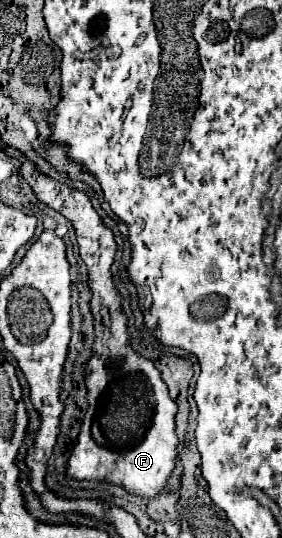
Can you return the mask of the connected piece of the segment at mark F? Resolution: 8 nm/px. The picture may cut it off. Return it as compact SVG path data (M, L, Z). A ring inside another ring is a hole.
M21 158L21 162L23 164L19 174L31 184L37 198L55 208L59 214L67 216L75 226L79 254L89 270L89 306L95 318L95 342L91 348L93 354L83 372L89 408L85 412L79 438L69 452L65 474L75 480L105 480L109 484L123 486L123 490L129 494L155 498L167 490L167 480L177 460L177 404L169 398L153 362L137 354L129 344L127 316L119 308L119 294L109 270L117 250L115 236L109 228L103 226L85 192L69 190L65 184L39 174L37 168L25 158Z

